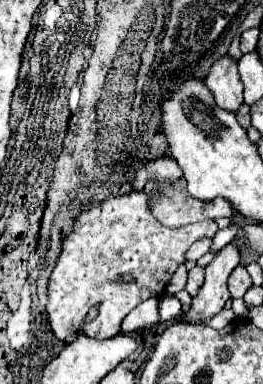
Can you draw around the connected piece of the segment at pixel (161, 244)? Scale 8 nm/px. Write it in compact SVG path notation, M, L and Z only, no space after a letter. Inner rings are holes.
M133 191L129 195L121 195L115 199L107 199L101 205L91 207L89 211L83 211L77 221L75 221L75 229L65 237L63 241L63 251L61 257L57 259L57 265L51 273L49 279L49 303L47 303L47 315L49 315L49 325L53 329L53 333L59 339L67 339L69 335L85 329L87 335L95 335L99 339L117 335L121 329L121 321L123 317L137 307L139 303L143 303L149 297L159 297L169 279L173 277L175 269L179 265L185 263L185 253L187 249L201 237L213 237L217 233L217 223L215 221L201 221L201 223L193 223L187 227L179 227L179 229L169 229L163 223L159 223L153 213L151 213L151 201L147 195L143 195L143 191ZM121 273L129 273L135 277L133 283L117 283L117 275ZM101 303L101 311L97 315L95 321L91 321L89 325L83 323L87 311L95 305Z

